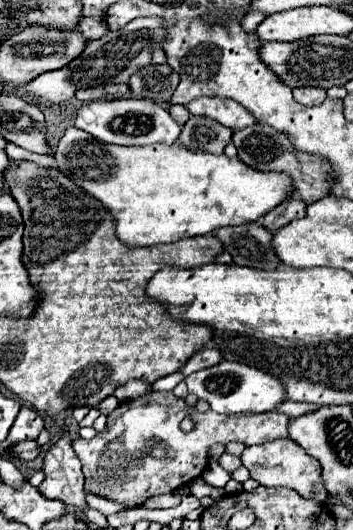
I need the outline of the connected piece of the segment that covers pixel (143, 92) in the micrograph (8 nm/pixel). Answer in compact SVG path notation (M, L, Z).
M150 64L144 72L136 72L136 76L132 76L128 86L134 98L150 98L164 104L172 98L178 86L178 74L168 64Z

